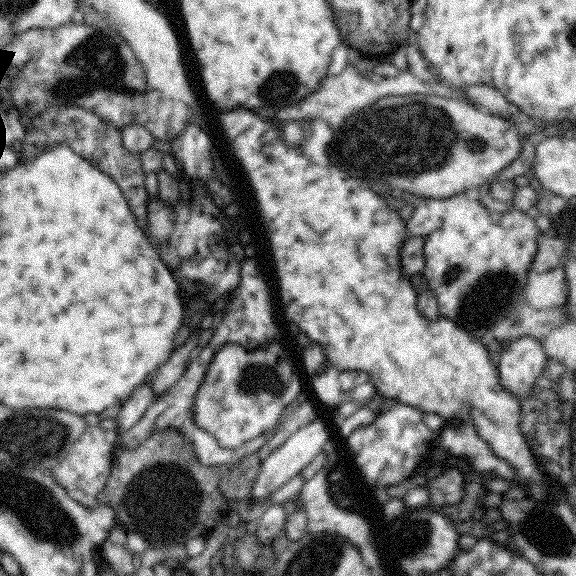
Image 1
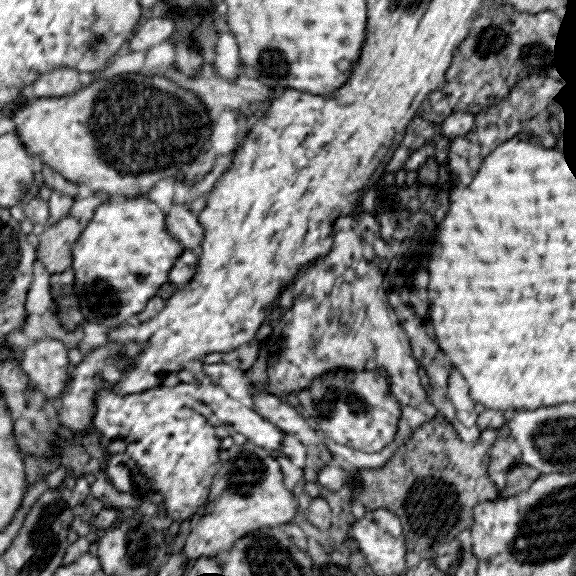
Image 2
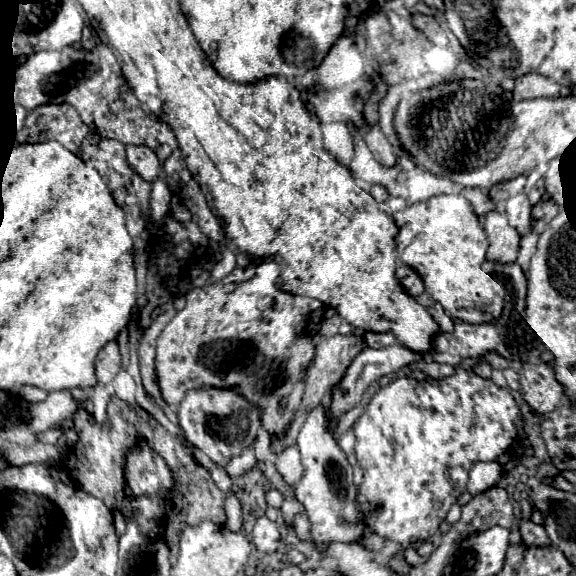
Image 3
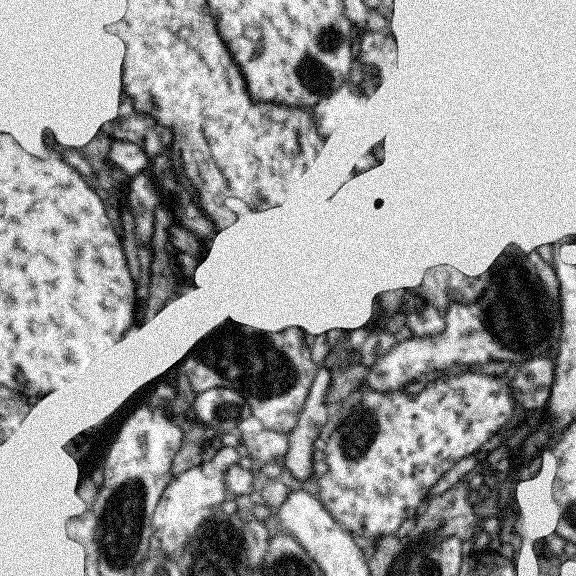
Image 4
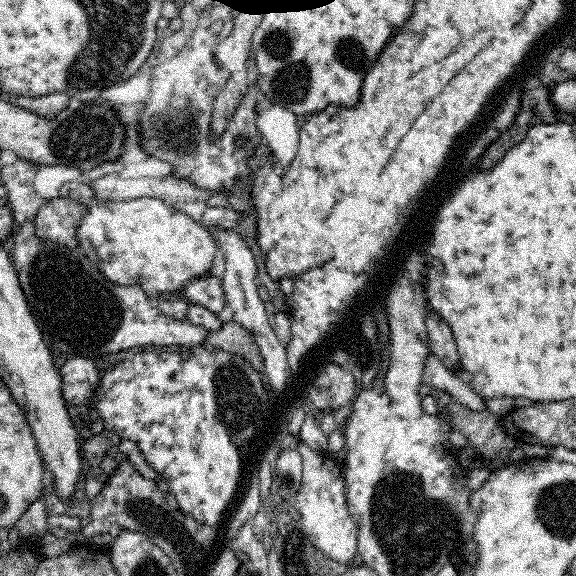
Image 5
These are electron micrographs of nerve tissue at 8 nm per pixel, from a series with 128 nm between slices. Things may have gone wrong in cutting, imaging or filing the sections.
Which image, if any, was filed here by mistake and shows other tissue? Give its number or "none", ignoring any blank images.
none

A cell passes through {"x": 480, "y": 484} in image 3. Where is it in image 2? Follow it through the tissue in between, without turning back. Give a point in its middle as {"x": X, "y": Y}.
{"x": 118, "y": 475}

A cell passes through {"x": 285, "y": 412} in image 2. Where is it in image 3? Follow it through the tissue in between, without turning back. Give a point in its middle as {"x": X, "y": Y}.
{"x": 334, "y": 353}

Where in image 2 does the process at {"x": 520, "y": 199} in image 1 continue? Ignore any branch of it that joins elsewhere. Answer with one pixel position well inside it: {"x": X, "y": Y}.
{"x": 37, "y": 211}

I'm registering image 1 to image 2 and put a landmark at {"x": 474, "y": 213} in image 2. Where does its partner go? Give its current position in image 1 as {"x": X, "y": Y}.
{"x": 112, "y": 221}

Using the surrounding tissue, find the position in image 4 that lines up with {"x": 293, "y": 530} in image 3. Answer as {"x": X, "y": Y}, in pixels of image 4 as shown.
{"x": 265, "y": 487}

